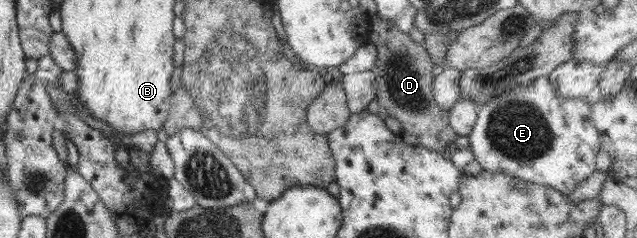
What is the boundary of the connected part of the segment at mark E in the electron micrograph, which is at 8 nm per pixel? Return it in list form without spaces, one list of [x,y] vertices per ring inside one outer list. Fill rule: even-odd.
[[[541,76],[529,85],[517,86],[483,104],[468,134],[469,148],[485,171],[503,173],[532,184],[546,184],[561,194],[570,194],[580,182],[593,175],[596,170],[595,158],[600,151],[599,131],[590,120],[592,110],[583,108],[585,101],[560,96],[555,93],[548,77]]]

